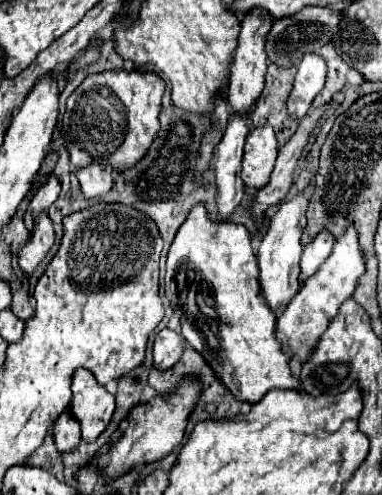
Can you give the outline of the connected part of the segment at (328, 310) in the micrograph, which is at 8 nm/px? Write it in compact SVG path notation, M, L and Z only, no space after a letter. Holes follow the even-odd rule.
M349 227L345 231L345 235L339 237L337 241L333 241L333 237L327 231L319 233L303 249L301 273L305 277L309 277L309 279L303 283L303 287L299 289L299 293L287 305L287 309L283 311L283 315L277 319L275 333L277 333L277 339L281 343L283 353L289 359L297 357L299 363L303 365L313 355L313 351L315 351L315 347L317 347L323 331L327 329L331 317L335 317L339 313L341 305L355 293L357 281L365 273L365 259L363 259L361 251L359 251L355 229ZM331 247L333 247L333 253L331 253ZM327 255L329 255L329 259L327 259Z

